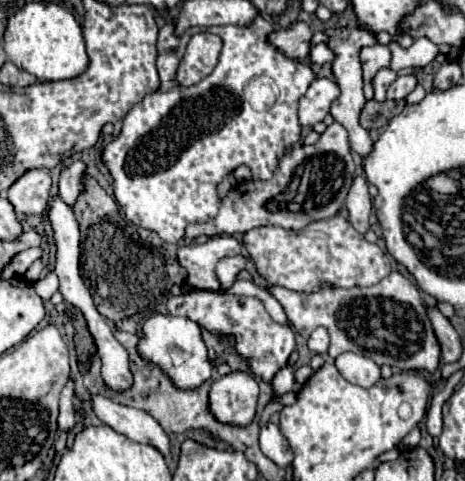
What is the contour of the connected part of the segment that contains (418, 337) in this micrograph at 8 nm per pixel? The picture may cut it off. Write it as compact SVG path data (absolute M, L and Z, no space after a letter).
M392 272L382 282L368 288L328 288L314 294L300 294L280 286L272 288L274 298L286 310L292 328L308 338L314 328L324 326L330 334L330 358L354 352L372 358L378 366L392 366L402 372L436 372L440 364L440 346L432 332L426 308L416 284L400 272Z

